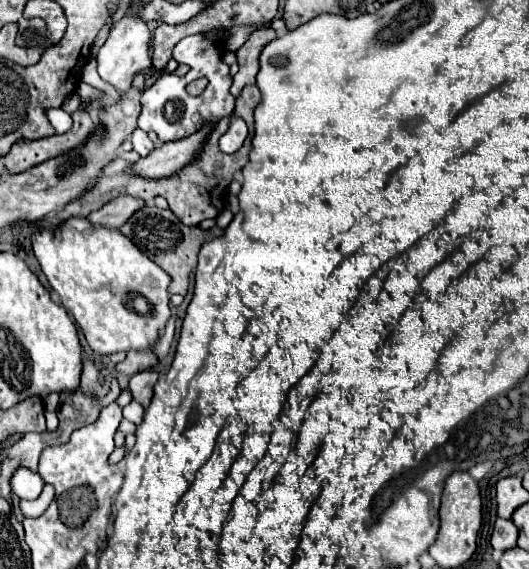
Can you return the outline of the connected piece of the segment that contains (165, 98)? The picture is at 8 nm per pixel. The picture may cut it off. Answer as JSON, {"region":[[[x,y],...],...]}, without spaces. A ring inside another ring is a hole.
{"region":[[[199,34],[183,38],[175,46],[173,58],[181,64],[191,66],[191,70],[185,76],[167,74],[163,78],[157,78],[155,84],[143,92],[141,96],[143,110],[139,116],[139,128],[145,132],[153,130],[161,142],[169,142],[197,132],[205,120],[219,120],[223,116],[229,116],[235,104],[235,98],[229,92],[233,78],[229,74],[229,66],[223,64],[221,56],[223,56],[223,44],[219,40],[207,40]],[[201,76],[209,80],[209,86],[203,90],[201,96],[189,96],[185,92],[185,86]]]}

